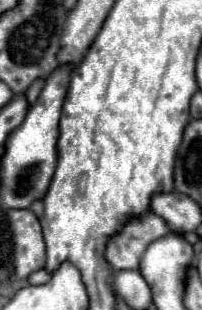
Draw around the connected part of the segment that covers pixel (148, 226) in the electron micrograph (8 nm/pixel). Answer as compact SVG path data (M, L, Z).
M153 212L141 218L133 218L119 234L111 238L105 250L105 258L113 270L137 270L145 248L169 232L171 230L167 222Z

